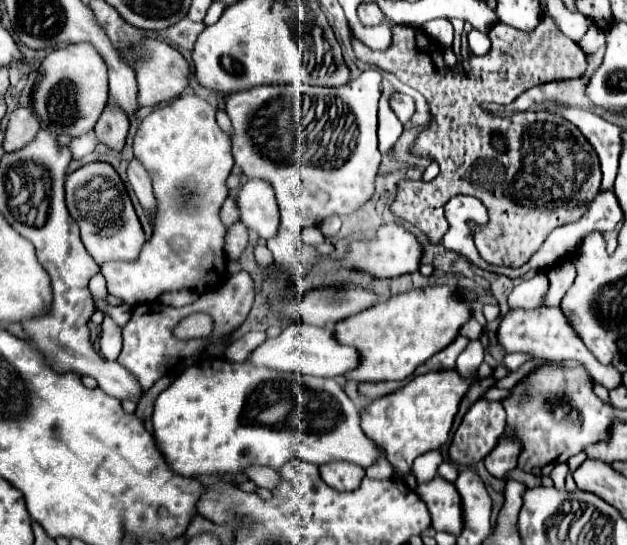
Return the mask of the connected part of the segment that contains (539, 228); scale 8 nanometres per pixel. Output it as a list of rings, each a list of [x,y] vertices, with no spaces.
[[[543,17],[533,31],[517,31],[502,22],[495,23],[489,31],[489,39],[491,51],[487,55],[471,55],[469,61],[459,63],[453,71],[441,71],[441,49],[429,43],[429,37],[415,27],[397,25],[393,29],[393,45],[385,53],[373,53],[357,39],[353,39],[353,47],[357,59],[373,63],[397,75],[405,85],[419,89],[433,115],[429,129],[417,139],[415,153],[435,159],[441,173],[431,183],[399,181],[395,205],[391,207],[393,217],[415,225],[431,243],[439,243],[449,228],[444,217],[445,203],[455,195],[473,195],[489,211],[487,227],[477,226],[474,232],[474,223],[469,223],[481,257],[493,265],[521,267],[541,247],[549,231],[573,223],[573,219],[581,219],[585,207],[597,195],[597,181],[587,181],[585,149],[577,149],[577,161],[573,159],[573,149],[567,149],[567,139],[563,141],[563,119],[541,115],[541,119],[553,127],[549,139],[541,139],[537,147],[529,143],[525,151],[513,143],[513,151],[507,149],[505,155],[497,155],[489,147],[489,141],[497,125],[503,125],[503,119],[479,105],[483,101],[511,103],[533,85],[581,77],[587,63],[579,45],[563,35],[547,17]]]

